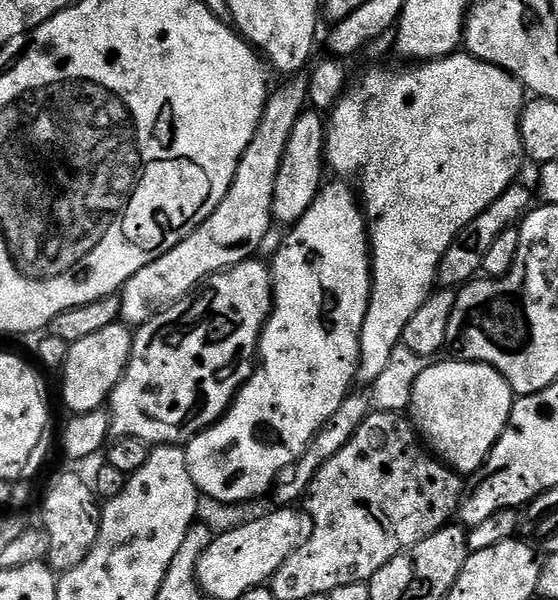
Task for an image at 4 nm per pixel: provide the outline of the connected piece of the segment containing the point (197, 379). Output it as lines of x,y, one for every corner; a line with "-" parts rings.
249,259
208,277
187,297
168,306
135,330
126,371
110,398
113,438
142,439
150,447
183,446
208,429
232,405
236,392
252,374
260,332
272,309
272,272
260,259

